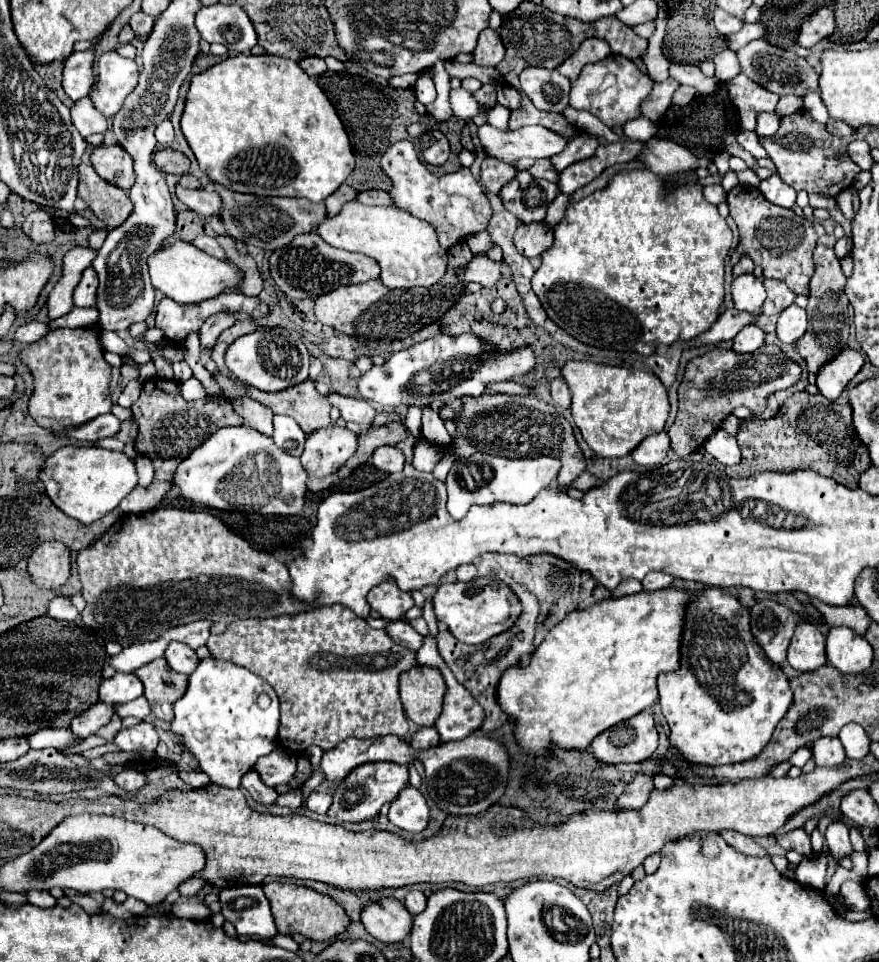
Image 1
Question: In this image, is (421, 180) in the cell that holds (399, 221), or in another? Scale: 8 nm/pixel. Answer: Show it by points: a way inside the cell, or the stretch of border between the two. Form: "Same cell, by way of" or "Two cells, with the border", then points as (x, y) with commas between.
Two cells, with the border (395, 207), (430, 222), (437, 231), (441, 246), (448, 250)

